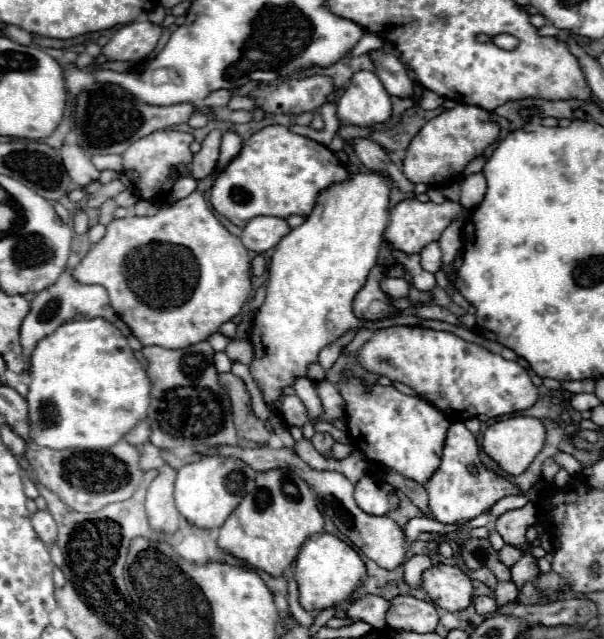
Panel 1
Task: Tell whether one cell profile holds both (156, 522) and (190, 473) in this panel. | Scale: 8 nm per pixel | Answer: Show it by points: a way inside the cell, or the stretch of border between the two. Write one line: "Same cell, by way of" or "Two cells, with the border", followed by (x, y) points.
Two cells, with the border (177, 471), (177, 477), (174, 487), (174, 499), (175, 504), (177, 505), (177, 510), (181, 513), (181, 516), (184, 520)

